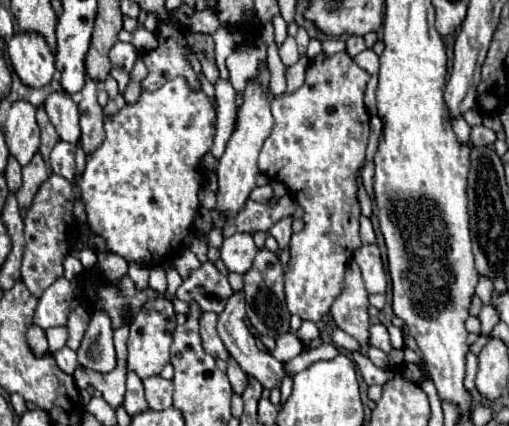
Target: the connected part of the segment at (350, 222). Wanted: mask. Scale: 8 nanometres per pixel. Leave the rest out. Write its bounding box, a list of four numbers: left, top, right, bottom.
[254,52,370,322]

